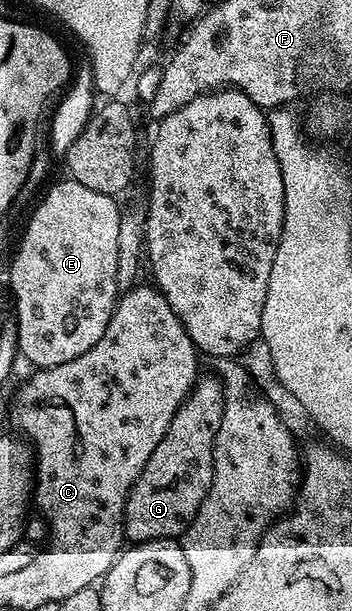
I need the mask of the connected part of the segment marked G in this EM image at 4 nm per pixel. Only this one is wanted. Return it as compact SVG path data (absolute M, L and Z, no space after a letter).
M201 376L196 386L178 407L162 443L154 447L154 455L142 467L142 475L128 492L124 508L124 535L129 542L176 539L185 533L188 524L198 515L198 507L210 491L210 458L216 432L222 423L224 386L219 376Z

